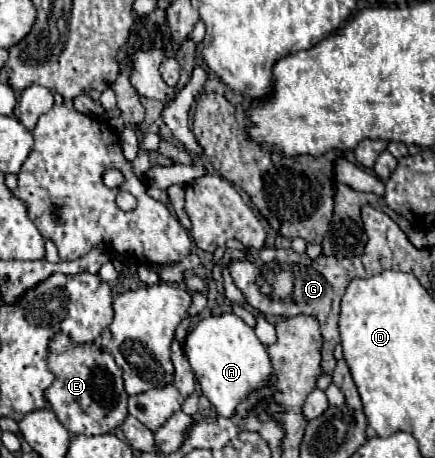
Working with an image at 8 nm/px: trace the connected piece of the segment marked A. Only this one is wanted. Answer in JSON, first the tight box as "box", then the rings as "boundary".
{"box":[185,313,273,417],"boundary":[[[233,313],[199,321],[185,339],[185,355],[201,383],[203,395],[221,417],[233,417],[237,405],[253,391],[263,389],[273,377],[273,365],[265,345],[257,339],[255,331]]]}

